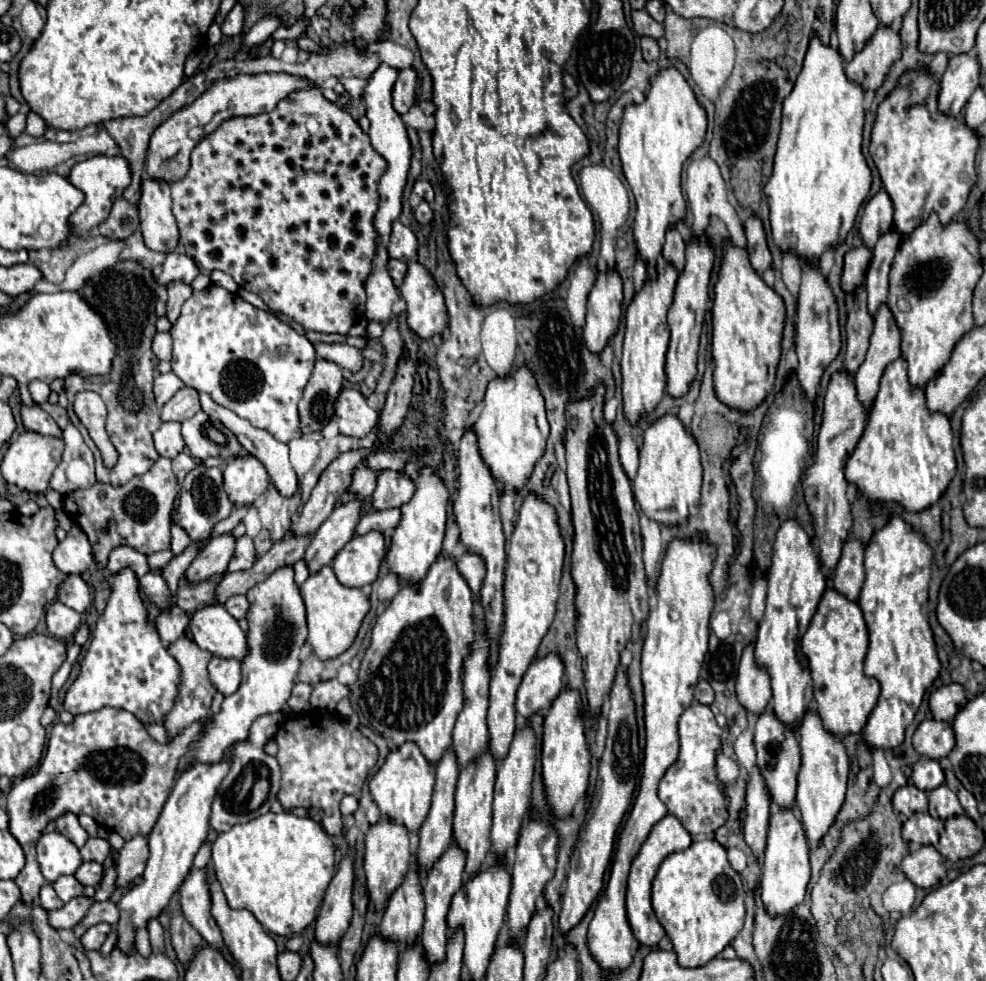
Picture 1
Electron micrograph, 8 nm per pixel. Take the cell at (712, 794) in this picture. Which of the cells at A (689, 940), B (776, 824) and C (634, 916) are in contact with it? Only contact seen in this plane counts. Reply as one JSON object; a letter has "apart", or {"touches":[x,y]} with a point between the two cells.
{"A":{"touches":[704,835]},"B":"apart","C":{"touches":[682,825]}}

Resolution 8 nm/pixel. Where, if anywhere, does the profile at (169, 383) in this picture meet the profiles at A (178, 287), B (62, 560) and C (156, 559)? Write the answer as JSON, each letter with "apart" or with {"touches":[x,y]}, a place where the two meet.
{"A":"apart","B":"apart","C":"apart"}

